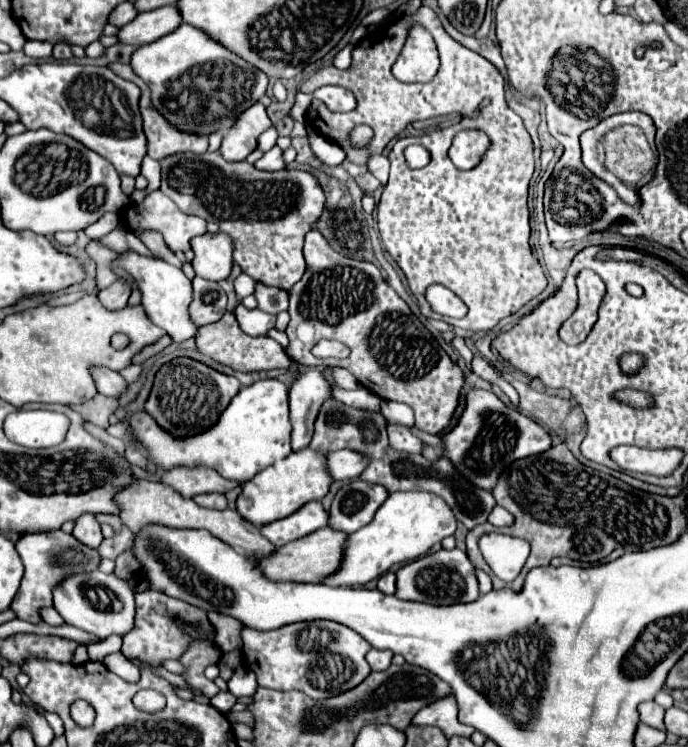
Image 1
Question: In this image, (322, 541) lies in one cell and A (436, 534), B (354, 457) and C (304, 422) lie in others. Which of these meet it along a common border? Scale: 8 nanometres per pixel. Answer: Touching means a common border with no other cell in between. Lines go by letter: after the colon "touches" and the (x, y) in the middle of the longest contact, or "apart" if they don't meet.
A: touches (340, 563)
B: apart
C: apart

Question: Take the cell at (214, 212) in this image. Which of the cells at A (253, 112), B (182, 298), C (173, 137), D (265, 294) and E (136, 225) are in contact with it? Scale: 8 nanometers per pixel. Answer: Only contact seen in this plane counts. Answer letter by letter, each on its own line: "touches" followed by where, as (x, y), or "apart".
A: touches (228, 159)
B: apart
C: touches (183, 152)
D: touches (272, 286)
E: touches (181, 208)

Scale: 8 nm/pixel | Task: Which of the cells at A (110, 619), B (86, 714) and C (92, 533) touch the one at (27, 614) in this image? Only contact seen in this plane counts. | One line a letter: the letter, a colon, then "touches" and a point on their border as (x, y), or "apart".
A: touches (66, 577)
B: apart
C: touches (82, 543)

